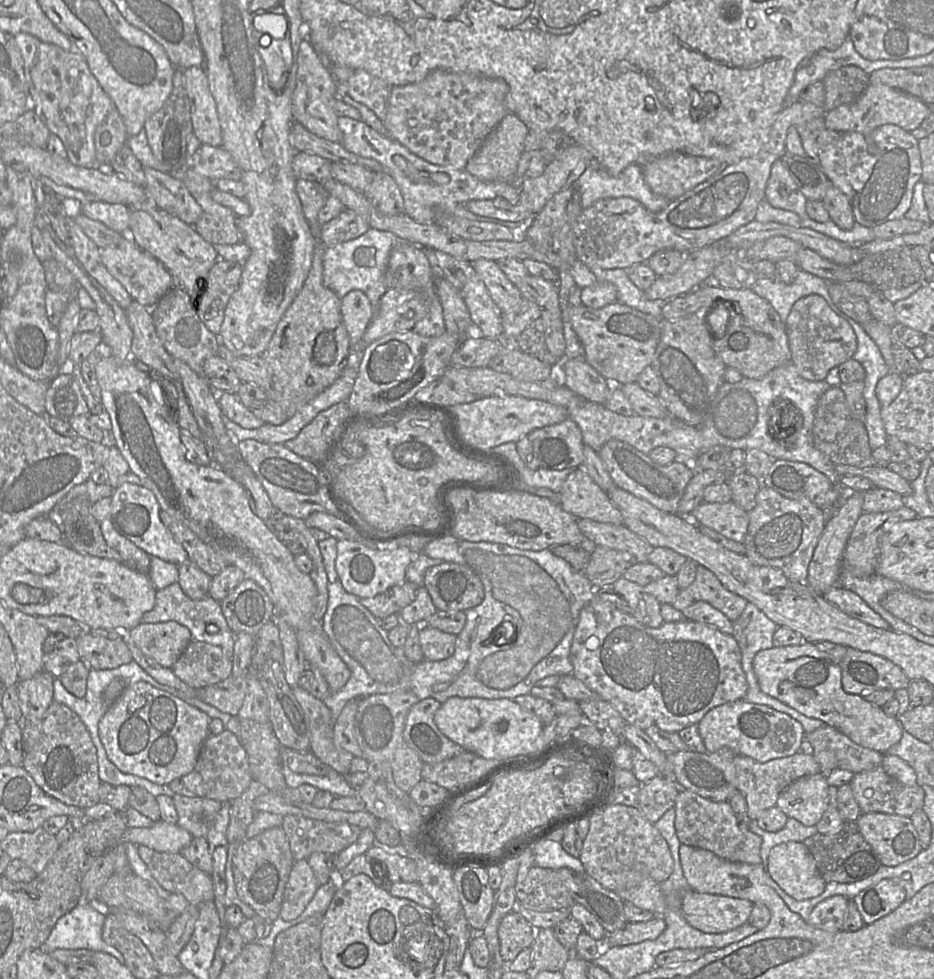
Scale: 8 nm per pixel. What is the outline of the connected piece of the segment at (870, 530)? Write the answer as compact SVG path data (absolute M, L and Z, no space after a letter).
M902 508L882 513L862 513L846 544L842 570L857 578L868 578L876 573L880 555L880 539L894 524L917 518L914 510Z

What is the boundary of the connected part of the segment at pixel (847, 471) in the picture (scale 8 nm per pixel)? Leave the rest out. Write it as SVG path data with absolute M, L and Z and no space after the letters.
M835 465L841 476L861 476L869 479L873 487L891 490L906 497L912 493L911 483L885 466L858 468L851 465Z

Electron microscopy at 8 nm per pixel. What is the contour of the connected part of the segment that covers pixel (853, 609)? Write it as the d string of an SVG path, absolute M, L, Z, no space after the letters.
M836 585L823 594L826 601L835 605L852 618L876 628L890 629L889 624L876 613L860 596Z

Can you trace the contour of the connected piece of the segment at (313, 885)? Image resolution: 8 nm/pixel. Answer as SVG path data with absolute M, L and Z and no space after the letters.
M307 859L294 862L283 894L279 917L284 921L298 918L319 888Z

